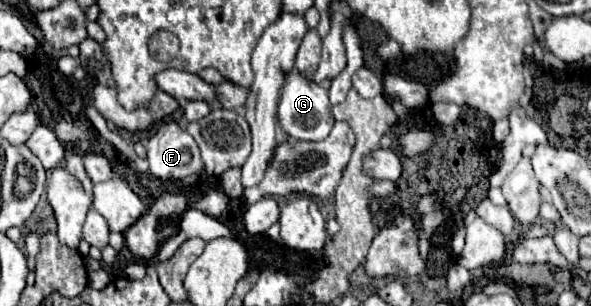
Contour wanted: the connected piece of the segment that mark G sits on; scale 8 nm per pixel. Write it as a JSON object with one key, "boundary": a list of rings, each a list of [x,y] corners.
{"boundary":[[[289,72],[285,78],[285,84],[281,88],[277,118],[279,118],[283,132],[295,140],[323,140],[329,136],[335,124],[335,118],[331,114],[331,102],[327,98],[327,90],[323,90],[315,82],[309,82],[299,72]]]}

